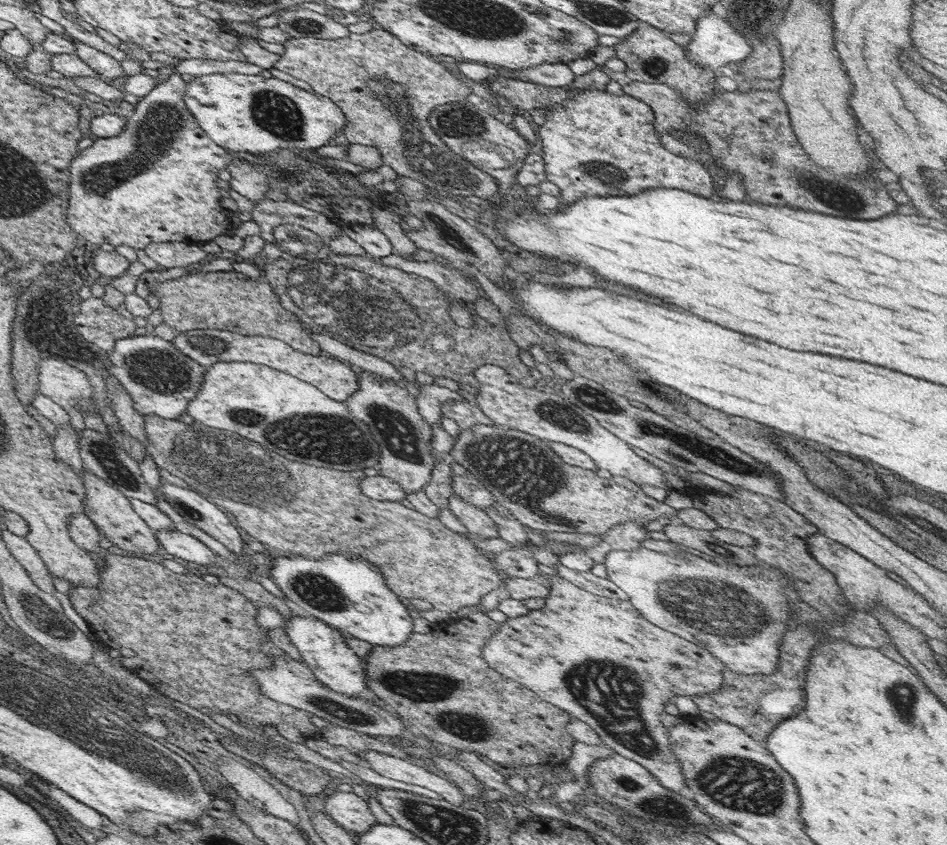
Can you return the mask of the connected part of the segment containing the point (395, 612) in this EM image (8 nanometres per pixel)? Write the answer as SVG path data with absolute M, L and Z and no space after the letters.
M336 552L320 560L308 560L304 556L292 558L285 554L276 558L270 573L296 611L320 619L373 646L400 646L414 633L410 607L400 603L399 597L384 582L384 574L368 560Z

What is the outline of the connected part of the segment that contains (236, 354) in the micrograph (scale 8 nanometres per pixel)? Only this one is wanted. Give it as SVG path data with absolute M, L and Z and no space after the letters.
M188 330L188 332L176 336L171 344L204 368L212 366L221 358L234 363L248 362L276 368L276 370L314 385L325 396L338 403L346 403L360 388L359 376L352 366L348 366L328 354L303 354L272 337L243 336L243 334L234 334L234 332L228 334L228 332L220 332L220 330Z

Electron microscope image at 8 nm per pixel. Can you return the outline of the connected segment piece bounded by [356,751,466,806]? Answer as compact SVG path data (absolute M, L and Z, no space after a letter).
M376 751L356 753L360 756L362 763L372 768L374 772L378 772L380 776L386 776L386 778L400 780L400 782L407 782L408 784L416 784L416 786L424 786L424 788L442 795L444 800L456 806L460 806L466 799L458 786L449 779L440 777L440 774L438 775L433 768L427 770L411 764L405 759Z

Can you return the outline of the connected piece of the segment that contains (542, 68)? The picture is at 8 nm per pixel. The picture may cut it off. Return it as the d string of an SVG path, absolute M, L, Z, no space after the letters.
M545 62L538 66L516 70L516 76L526 77L529 81L549 87L562 87L576 79L576 75L567 63L550 64Z

